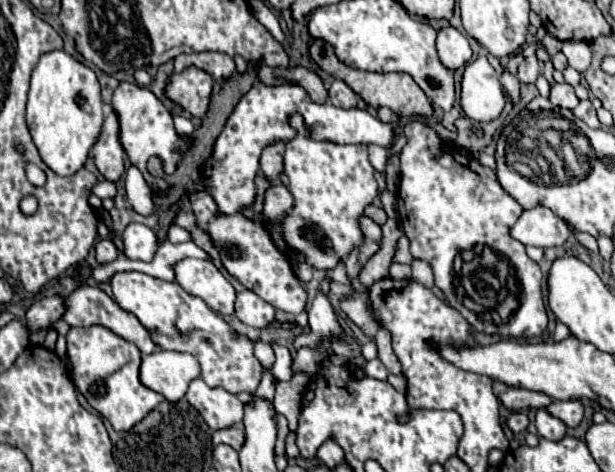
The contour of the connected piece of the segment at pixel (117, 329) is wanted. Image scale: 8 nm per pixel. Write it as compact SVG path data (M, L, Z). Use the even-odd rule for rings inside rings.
M81 286L71 294L71 300L67 300L67 312L63 316L63 320L69 326L93 326L93 324L103 324L109 330L113 330L115 334L119 334L121 338L133 342L141 354L151 354L155 352L155 344L151 344L151 338L147 336L147 330L139 324L139 320L135 320L135 316L131 316L129 312L123 312L113 298L109 298L103 290L99 288L91 288L91 286Z

